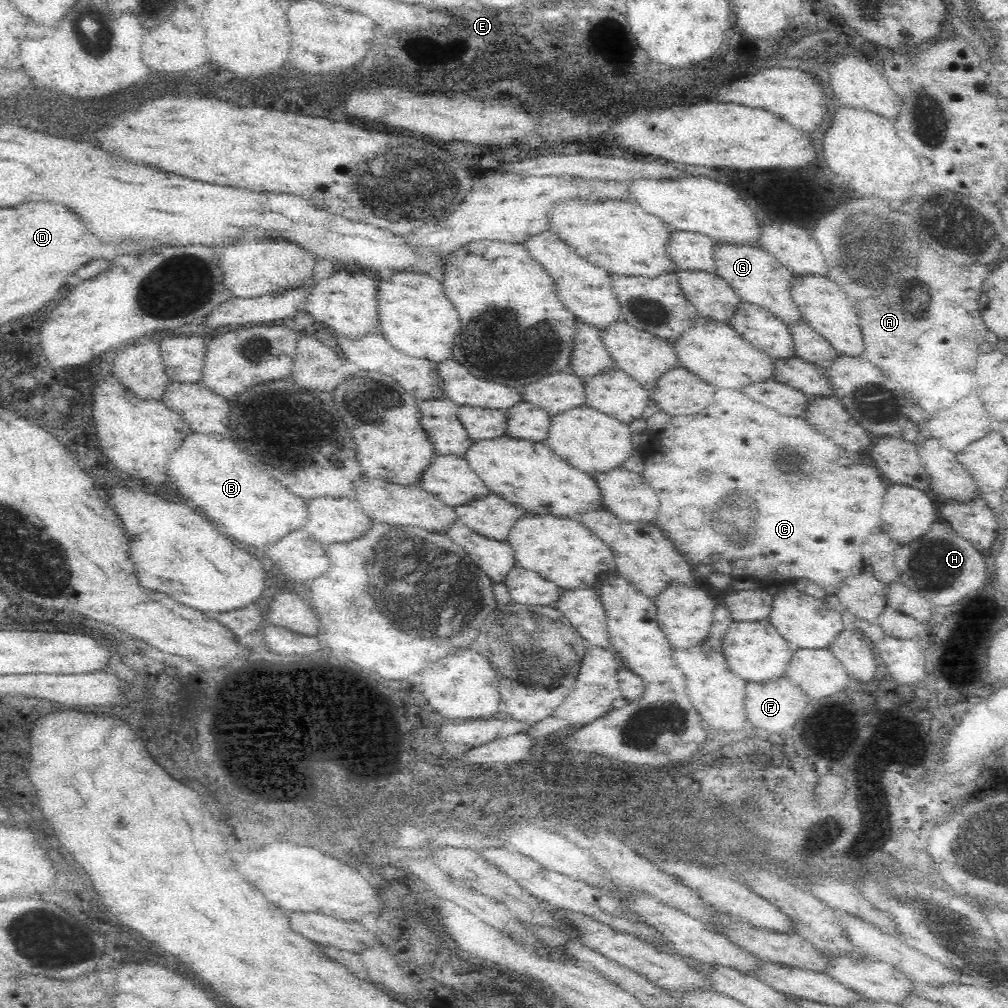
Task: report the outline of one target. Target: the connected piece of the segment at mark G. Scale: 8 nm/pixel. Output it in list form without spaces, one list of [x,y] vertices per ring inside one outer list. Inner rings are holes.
[[[714,244],[715,272],[734,289],[740,300],[760,305],[787,323],[799,321],[800,311],[794,301],[789,300],[788,284],[794,277],[789,269],[778,262],[778,259],[764,252],[758,244]]]

